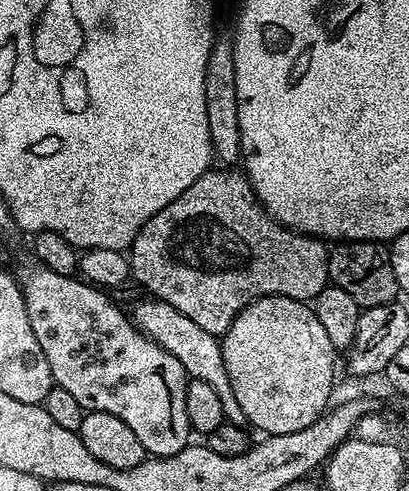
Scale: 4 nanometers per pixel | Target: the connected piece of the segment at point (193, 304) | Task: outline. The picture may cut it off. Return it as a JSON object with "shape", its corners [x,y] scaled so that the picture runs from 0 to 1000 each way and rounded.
{"shape":[[[511,344],[491,360],[482,360],[482,369],[472,369],[472,377],[462,377],[462,385],[452,385],[452,393],[443,393],[443,401],[433,401],[433,409],[423,409],[413,418],[403,418],[403,426],[394,426],[394,434],[384,434],[374,442],[364,442],[364,450],[355,450],[350,464],[335,475],[335,483],[323,491],[315,505],[315,525],[320,530],[320,556],[328,574],[340,574],[345,582],[359,591],[362,603],[391,609],[394,615],[408,615],[425,629],[438,631],[465,652],[491,662],[494,670],[526,684],[543,686],[553,674],[562,670],[565,658],[579,646],[594,625],[609,623],[623,609],[658,605],[660,601],[685,601],[687,605],[729,609],[738,613],[768,613],[778,601],[790,595],[792,585],[802,582],[800,566],[800,523],[804,503],[792,489],[765,481],[746,479],[738,470],[714,470],[711,464],[680,454],[658,432],[645,426],[628,399],[623,387],[614,381],[614,371],[601,354],[584,344]]]}

